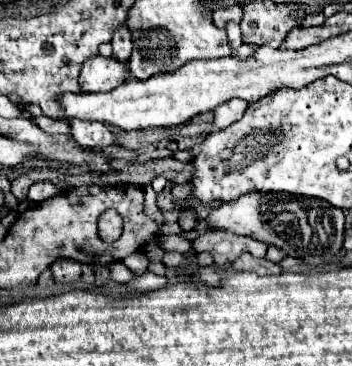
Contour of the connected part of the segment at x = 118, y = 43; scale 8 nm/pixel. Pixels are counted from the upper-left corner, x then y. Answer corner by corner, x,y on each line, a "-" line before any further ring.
121,25
121,27
113,33
113,39
111,39
113,57
115,57
119,63
127,63
129,53
131,53
131,49
133,49
131,33
129,33
129,29
125,29
125,27
127,27
127,25

